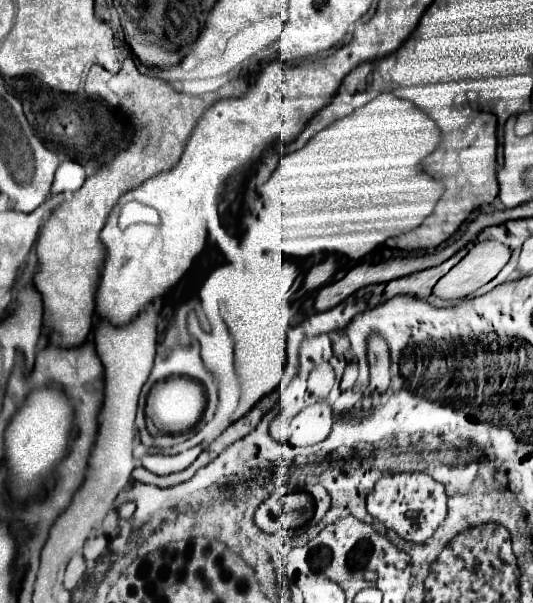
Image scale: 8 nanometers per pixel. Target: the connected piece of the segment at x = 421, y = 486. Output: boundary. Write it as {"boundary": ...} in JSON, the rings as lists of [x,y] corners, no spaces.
{"boundary":[[[400,473],[384,477],[376,483],[366,499],[368,513],[378,519],[386,529],[396,531],[402,539],[424,543],[434,535],[438,525],[446,519],[446,491],[444,485],[424,473]]]}

